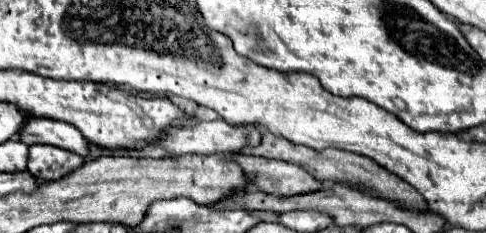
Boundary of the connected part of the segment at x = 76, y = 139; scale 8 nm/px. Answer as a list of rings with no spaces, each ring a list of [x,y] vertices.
[[[31,116],[23,122],[21,130],[17,132],[17,140],[27,146],[33,146],[33,144],[59,146],[79,156],[87,156],[89,152],[87,140],[79,130],[75,130],[75,126],[59,120],[51,120],[51,118],[39,118],[39,116]]]

